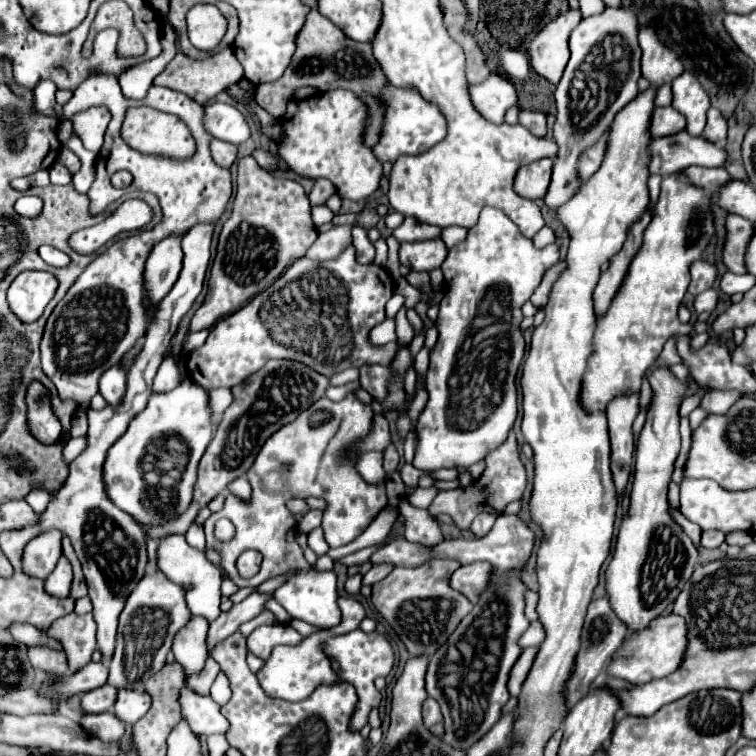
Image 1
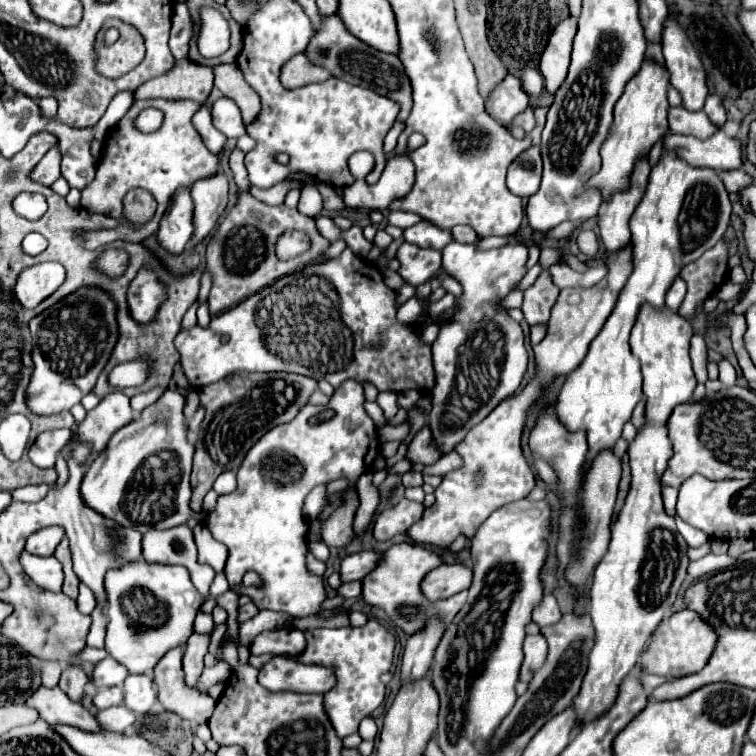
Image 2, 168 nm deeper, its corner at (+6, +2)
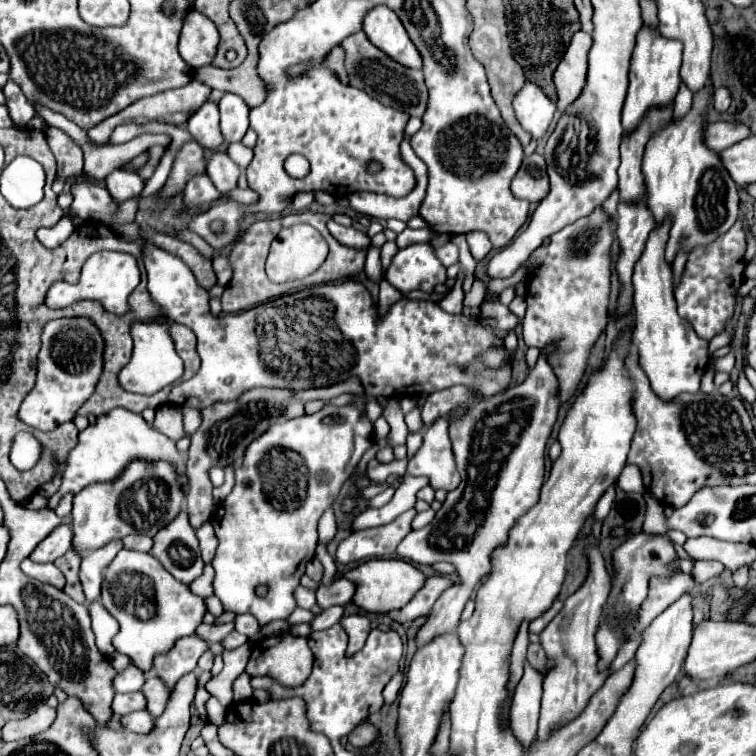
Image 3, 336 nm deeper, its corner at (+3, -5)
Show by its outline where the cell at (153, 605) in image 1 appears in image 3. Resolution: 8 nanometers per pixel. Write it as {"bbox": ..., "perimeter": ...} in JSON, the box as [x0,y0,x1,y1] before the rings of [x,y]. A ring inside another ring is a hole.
{"bbox":[101,549,207,671],"perimeter":[[[121,549],[105,569],[103,577],[101,603],[121,625],[113,639],[113,647],[143,671],[151,671],[155,653],[169,651],[177,639],[195,633],[207,611],[203,599],[193,595],[185,583],[179,583],[163,569],[151,553]]]}

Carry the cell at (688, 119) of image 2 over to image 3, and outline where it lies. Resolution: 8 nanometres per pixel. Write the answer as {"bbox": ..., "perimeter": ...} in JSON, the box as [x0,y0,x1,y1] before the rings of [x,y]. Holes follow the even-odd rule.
{"bbox":[705,121,751,151],"perimeter":[[[717,121],[709,123],[705,127],[705,143],[713,151],[723,151],[751,135],[751,129],[741,123],[727,123],[727,121]]]}

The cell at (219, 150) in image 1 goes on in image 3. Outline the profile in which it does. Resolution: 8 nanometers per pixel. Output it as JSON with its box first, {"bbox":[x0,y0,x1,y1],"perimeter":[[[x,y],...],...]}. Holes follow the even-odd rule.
{"bbox":[187,101,223,149],"perimeter":[[[207,101],[203,103],[187,121],[187,129],[193,135],[193,139],[209,149],[217,149],[223,143],[223,137],[219,135],[219,109],[215,103]]]}

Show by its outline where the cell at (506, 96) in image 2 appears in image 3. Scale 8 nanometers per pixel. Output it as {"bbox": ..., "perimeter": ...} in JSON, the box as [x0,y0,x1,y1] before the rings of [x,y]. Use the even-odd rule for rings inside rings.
{"bbox":[513,83,557,141],"perimeter":[[[527,83],[527,87],[519,91],[519,97],[515,97],[513,107],[519,123],[527,133],[531,133],[533,141],[545,135],[557,109],[557,105],[535,83]]]}

